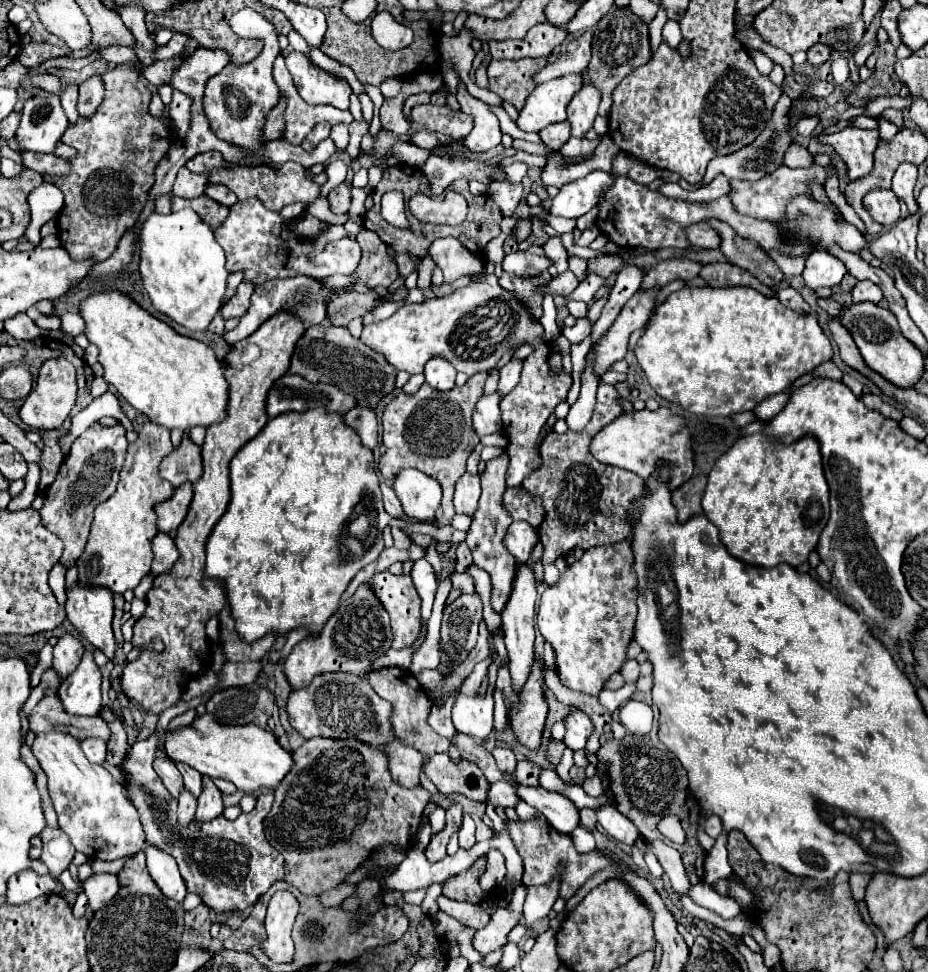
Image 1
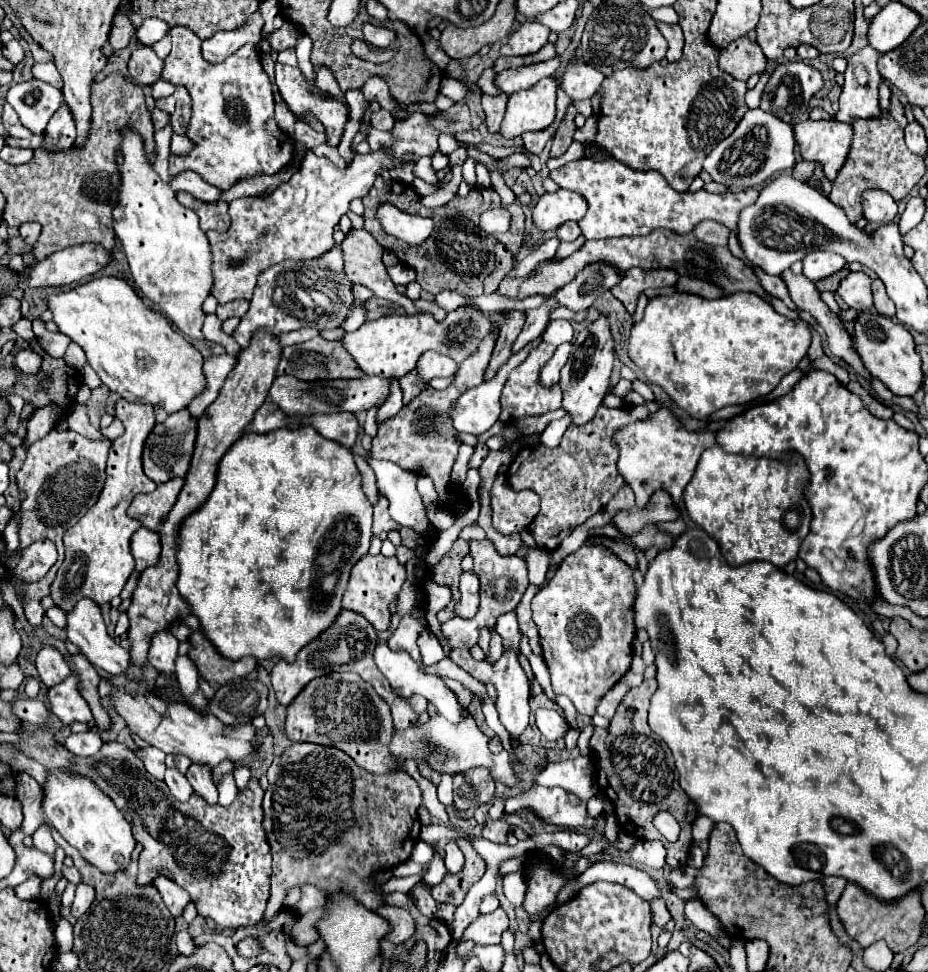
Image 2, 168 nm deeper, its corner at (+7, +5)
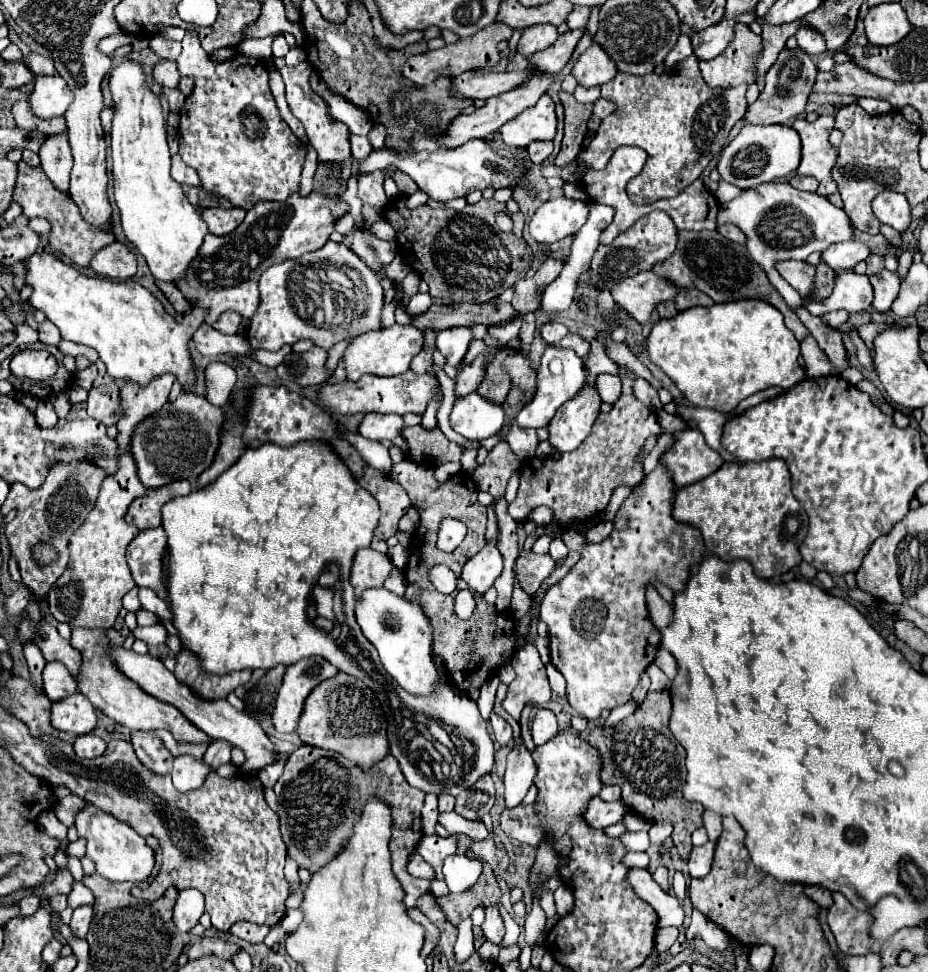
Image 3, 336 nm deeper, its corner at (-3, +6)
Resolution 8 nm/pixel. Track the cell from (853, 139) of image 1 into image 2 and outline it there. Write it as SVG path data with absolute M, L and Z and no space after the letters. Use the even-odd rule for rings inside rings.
M803 120L797 122L793 130L801 158L815 164L819 162L823 166L825 178L833 182L851 146L851 126L835 120Z

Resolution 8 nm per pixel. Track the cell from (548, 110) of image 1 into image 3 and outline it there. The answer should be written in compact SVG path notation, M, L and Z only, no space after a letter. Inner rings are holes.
M543 93L537 105L525 109L521 115L511 119L507 125L499 129L503 141L509 147L527 147L529 141L553 139L557 129L555 117L555 103L553 99Z

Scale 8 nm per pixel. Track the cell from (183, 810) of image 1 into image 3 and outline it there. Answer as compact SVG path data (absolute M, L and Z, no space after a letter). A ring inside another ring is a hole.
M181 755L173 761L173 785L179 793L187 793L203 785L205 777L209 775L209 769L203 765L203 761L195 761L193 757Z

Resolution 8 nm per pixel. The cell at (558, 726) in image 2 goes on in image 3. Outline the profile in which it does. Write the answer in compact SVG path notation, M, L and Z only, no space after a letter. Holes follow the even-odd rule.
M537 707L535 715L533 715L533 723L531 723L531 733L533 733L535 745L543 745L549 739L553 739L559 733L557 715L551 709Z

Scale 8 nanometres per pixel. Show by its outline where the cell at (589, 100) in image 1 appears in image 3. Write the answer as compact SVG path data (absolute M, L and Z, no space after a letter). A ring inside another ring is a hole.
M591 45L573 65L571 75L577 79L577 83L585 89L603 85L611 81L617 75L615 63L609 61L609 57L599 49L599 45Z

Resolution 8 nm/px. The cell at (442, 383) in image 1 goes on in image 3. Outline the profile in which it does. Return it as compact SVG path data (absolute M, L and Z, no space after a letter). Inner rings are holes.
M453 327L453 329L443 329L437 333L437 349L441 355L447 359L449 365L457 367L461 359L467 353L467 345L471 343L473 335L469 327Z

